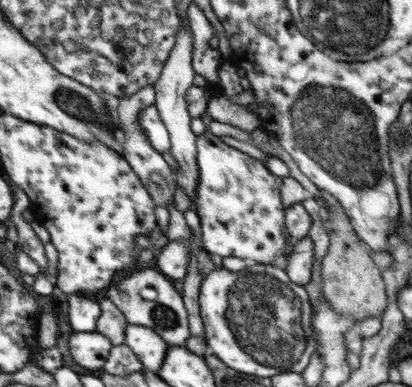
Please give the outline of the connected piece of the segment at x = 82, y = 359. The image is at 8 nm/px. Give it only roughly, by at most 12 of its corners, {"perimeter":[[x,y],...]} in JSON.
{"perimeter":[[97,332],[69,338],[73,360],[101,369],[112,342]]}

